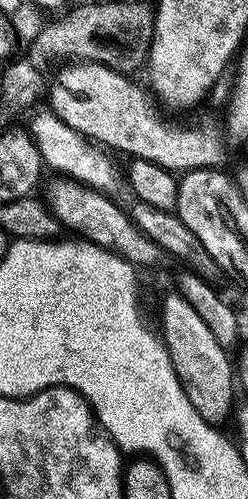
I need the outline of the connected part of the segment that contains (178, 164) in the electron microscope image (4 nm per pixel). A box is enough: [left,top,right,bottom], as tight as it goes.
[48,63,226,173]

